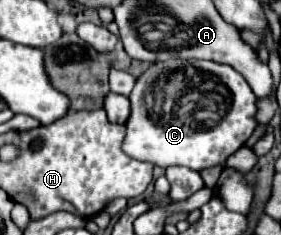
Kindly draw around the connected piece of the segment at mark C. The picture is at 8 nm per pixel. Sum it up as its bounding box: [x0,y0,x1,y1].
[123,61,257,171]

